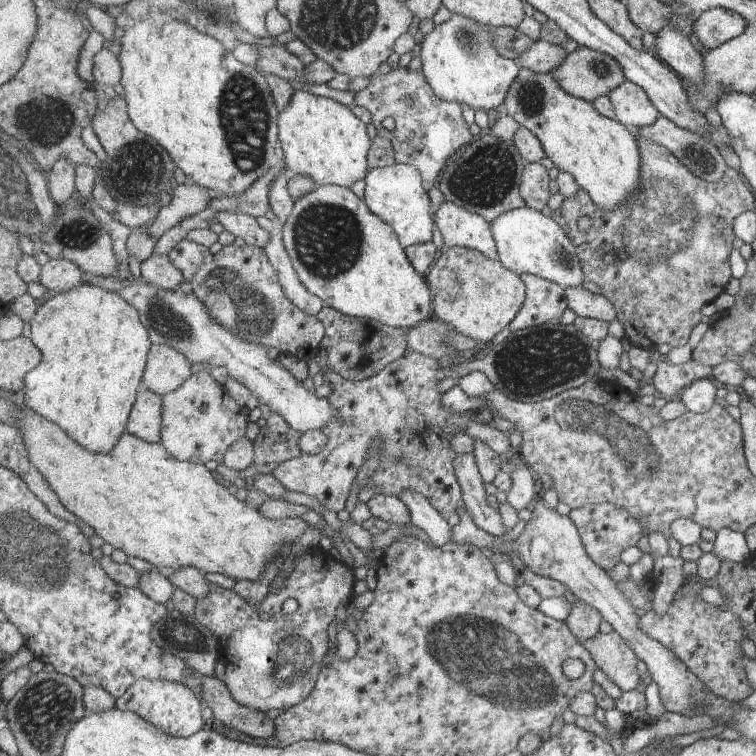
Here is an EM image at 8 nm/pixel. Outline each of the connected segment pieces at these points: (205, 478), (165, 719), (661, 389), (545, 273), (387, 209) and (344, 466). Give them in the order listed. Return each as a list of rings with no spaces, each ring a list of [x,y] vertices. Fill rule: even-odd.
[[[11,393],[8,396],[18,408],[15,414],[16,424],[22,431],[31,463],[48,482],[49,487],[59,494],[65,508],[78,517],[83,527],[94,531],[114,549],[124,550],[129,556],[143,559],[156,568],[165,566],[177,570],[192,566],[203,573],[222,574],[236,581],[256,581],[287,543],[297,542],[310,528],[309,523],[300,517],[267,519],[260,516],[258,509],[251,508],[247,501],[235,497],[232,487],[219,484],[204,465],[173,456],[162,443],[149,444],[127,430],[113,452],[97,454],[83,448],[63,428],[47,420],[45,416],[28,409],[20,399],[21,393]]]
[[[141,679],[138,680],[129,690],[116,700],[119,709],[131,710],[140,714],[151,724],[157,725],[165,732],[175,736],[190,737],[201,732],[205,728],[203,708],[205,706],[198,694],[185,683],[167,679]]]
[[[653,350],[653,362],[657,362],[657,370],[654,374],[653,384],[656,392],[660,393],[665,402],[671,402],[680,396],[680,392],[692,381],[698,379],[708,379],[712,374],[711,366],[696,364],[693,360],[688,360],[677,366],[663,362],[663,356],[659,350]]]
[[[527,205],[505,212],[492,223],[500,262],[517,275],[535,275],[545,278],[565,290],[581,286],[585,280],[583,266],[577,256],[576,246],[561,224],[552,216],[533,210]]]
[[[396,163],[379,169],[371,169],[366,178],[366,192],[364,202],[371,212],[375,212],[397,232],[401,245],[408,247],[425,244],[433,240],[433,212],[431,212],[431,198],[424,186],[424,177],[419,169],[413,165]]]
[[[409,350],[402,358],[389,364],[377,375],[357,382],[345,380],[338,373],[325,369],[323,371],[325,383],[332,388],[332,393],[328,397],[329,404],[339,410],[341,416],[323,428],[323,432],[327,434],[329,440],[327,446],[319,454],[303,453],[301,458],[285,461],[277,467],[275,472],[272,472],[275,479],[286,489],[316,498],[328,509],[335,512],[345,510],[345,502],[349,500],[353,482],[367,462],[369,448],[375,442],[379,442],[379,464],[368,478],[367,484],[361,489],[371,487],[382,494],[397,497],[401,496],[405,490],[415,490],[417,494],[423,494],[425,498],[428,498],[431,504],[446,518],[454,518],[455,510],[461,505],[466,506],[466,503],[454,466],[455,458],[459,454],[453,451],[449,442],[459,432],[467,434],[469,432],[467,427],[472,426],[472,421],[465,415],[465,412],[453,413],[441,406],[441,398],[444,393],[439,391],[441,380],[437,379],[437,370],[441,368],[447,368],[448,374],[455,372],[447,366],[446,361],[436,360],[431,356]]]

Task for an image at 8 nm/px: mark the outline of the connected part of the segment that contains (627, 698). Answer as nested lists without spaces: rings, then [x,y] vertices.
[[[639,688],[622,691],[615,704],[616,708],[626,716],[626,726],[623,730],[626,734],[654,723],[647,712],[647,695]]]

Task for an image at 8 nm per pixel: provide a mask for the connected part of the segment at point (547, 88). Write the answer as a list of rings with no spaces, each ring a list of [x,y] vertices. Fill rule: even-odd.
[[[521,67],[505,107],[521,127],[529,128],[539,137],[554,166],[569,172],[599,208],[621,208],[629,196],[637,194],[643,164],[633,130],[620,121],[601,116],[593,103],[565,92],[551,73],[537,74],[531,68]]]

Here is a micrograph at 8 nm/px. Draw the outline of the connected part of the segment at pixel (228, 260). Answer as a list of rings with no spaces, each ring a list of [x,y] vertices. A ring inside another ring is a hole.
[[[184,239],[169,254],[169,260],[184,274],[184,280],[192,283],[192,291],[202,299],[209,309],[209,314],[217,324],[231,330],[249,342],[266,343],[267,348],[275,348],[281,355],[295,356],[298,360],[309,362],[321,350],[321,340],[326,336],[326,328],[318,316],[305,314],[292,300],[287,298],[281,286],[279,272],[261,248],[253,248],[235,243],[224,246],[221,251],[213,254],[209,248]]]

